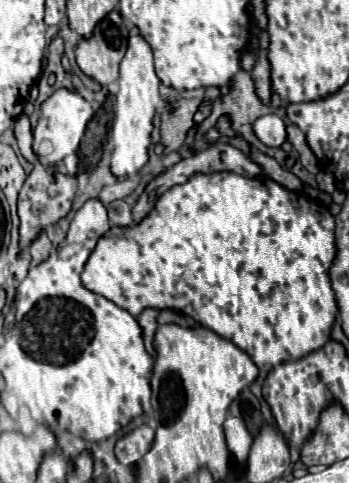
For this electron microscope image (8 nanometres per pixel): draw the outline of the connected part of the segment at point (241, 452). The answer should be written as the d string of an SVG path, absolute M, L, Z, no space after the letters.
M228 417L224 421L224 433L226 433L228 451L242 465L248 459L248 451L250 451L250 445L252 445L252 435L248 433L244 421L238 419L238 417Z

